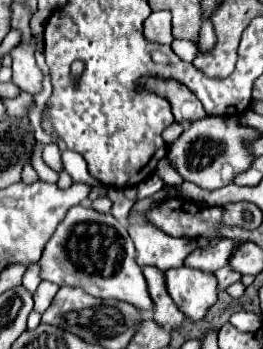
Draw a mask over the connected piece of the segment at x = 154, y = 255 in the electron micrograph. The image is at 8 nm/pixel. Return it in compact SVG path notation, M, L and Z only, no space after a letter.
M132 219L132 223L128 223L128 233L134 241L136 263L140 267L154 265L162 271L180 267L184 257L198 247L195 240L164 235L164 231L152 227L152 223L144 223L144 219Z

